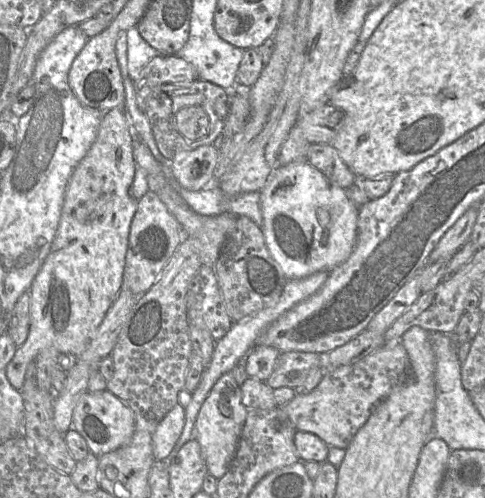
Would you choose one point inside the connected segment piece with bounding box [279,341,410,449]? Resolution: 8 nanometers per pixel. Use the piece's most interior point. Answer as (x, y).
(339, 406)

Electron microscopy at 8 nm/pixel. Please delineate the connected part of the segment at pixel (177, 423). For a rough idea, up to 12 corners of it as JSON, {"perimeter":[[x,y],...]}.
{"perimeter":[[176,404],[153,434],[153,454],[165,459],[179,440],[186,409]]}

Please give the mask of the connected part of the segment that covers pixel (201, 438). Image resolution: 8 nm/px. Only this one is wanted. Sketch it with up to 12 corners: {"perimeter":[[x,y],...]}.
{"perimeter":[[231,372],[205,399],[194,438],[220,479],[248,408]]}

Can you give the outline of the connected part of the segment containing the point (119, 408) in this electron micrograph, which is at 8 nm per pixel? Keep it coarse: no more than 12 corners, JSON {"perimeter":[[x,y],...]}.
{"perimeter":[[86,391],[72,428],[100,457],[129,442],[135,416],[110,391]]}

